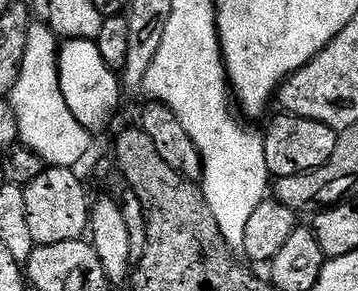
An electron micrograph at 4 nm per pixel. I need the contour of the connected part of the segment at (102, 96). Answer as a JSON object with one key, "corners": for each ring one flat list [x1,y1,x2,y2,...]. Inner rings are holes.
{"corners":[[67,39,58,51,61,94,68,110,88,134,104,131,112,122,122,96,121,81,102,59,93,39]]}

